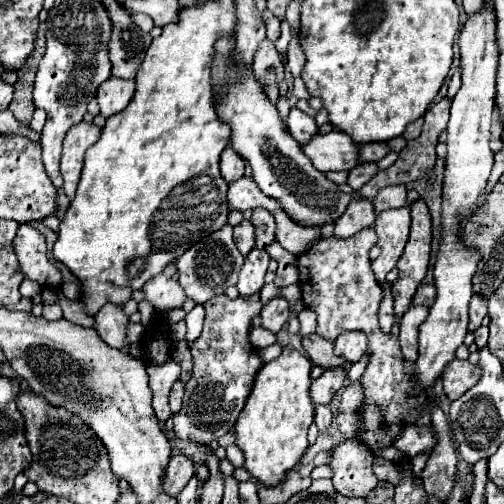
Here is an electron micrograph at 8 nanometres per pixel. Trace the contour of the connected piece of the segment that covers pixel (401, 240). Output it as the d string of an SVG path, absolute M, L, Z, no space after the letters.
M402 206L398 210L380 212L376 216L374 230L378 234L378 246L382 248L382 254L372 262L372 270L376 280L382 284L406 246L410 230L410 208Z

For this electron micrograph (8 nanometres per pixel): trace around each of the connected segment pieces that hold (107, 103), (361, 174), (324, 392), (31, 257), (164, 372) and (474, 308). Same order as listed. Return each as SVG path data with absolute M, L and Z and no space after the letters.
M108 78L96 94L96 100L100 104L100 114L104 118L118 114L128 106L128 102L134 96L134 80L120 80L120 78Z
M362 162L348 172L348 186L352 186L352 190L360 190L376 176L376 172L378 172L378 166L374 162Z
M328 368L324 374L312 382L310 396L316 404L330 404L330 400L336 396L336 392L342 388L342 382L346 378L344 368Z
M22 224L14 238L14 252L20 262L20 270L28 280L38 282L44 288L62 286L60 270L48 260L46 238L32 228L30 224Z
M168 360L166 364L162 364L160 368L152 368L152 366L146 366L146 372L150 376L150 388L154 392L154 400L152 400L152 406L154 406L154 412L156 412L156 418L158 422L166 422L172 412L170 412L170 406L168 406L168 394L170 394L170 388L172 384L178 380L180 376L180 366L174 364L172 360Z
M478 294L472 296L472 302L470 302L470 332L474 332L480 324L482 324L482 318L486 316L486 298L480 300Z

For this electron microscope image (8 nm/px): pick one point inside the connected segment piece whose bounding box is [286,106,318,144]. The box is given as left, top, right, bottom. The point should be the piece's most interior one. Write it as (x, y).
(301, 126)

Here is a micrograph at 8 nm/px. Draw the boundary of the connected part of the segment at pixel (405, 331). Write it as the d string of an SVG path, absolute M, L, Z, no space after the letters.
M412 306L400 322L400 346L406 360L414 362L418 358L418 326L426 320L428 308L426 306Z

